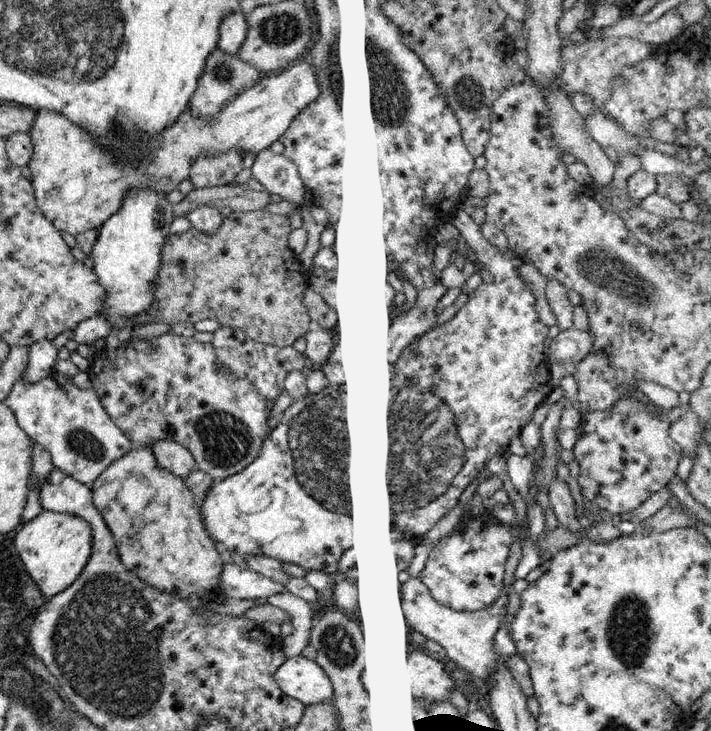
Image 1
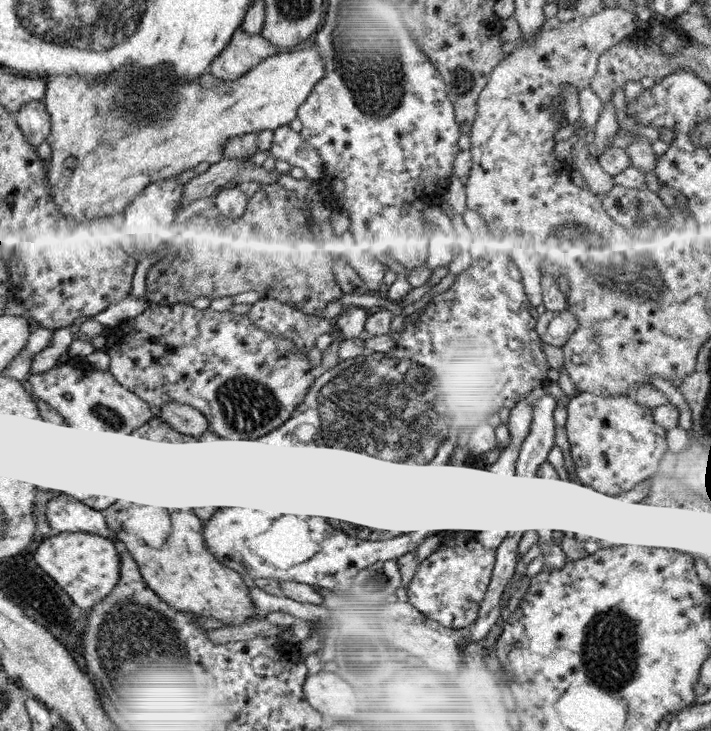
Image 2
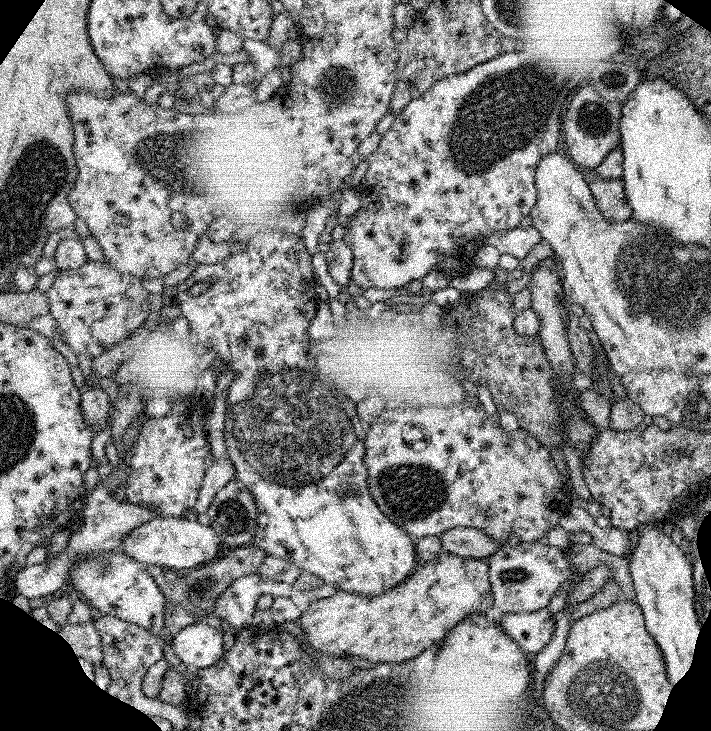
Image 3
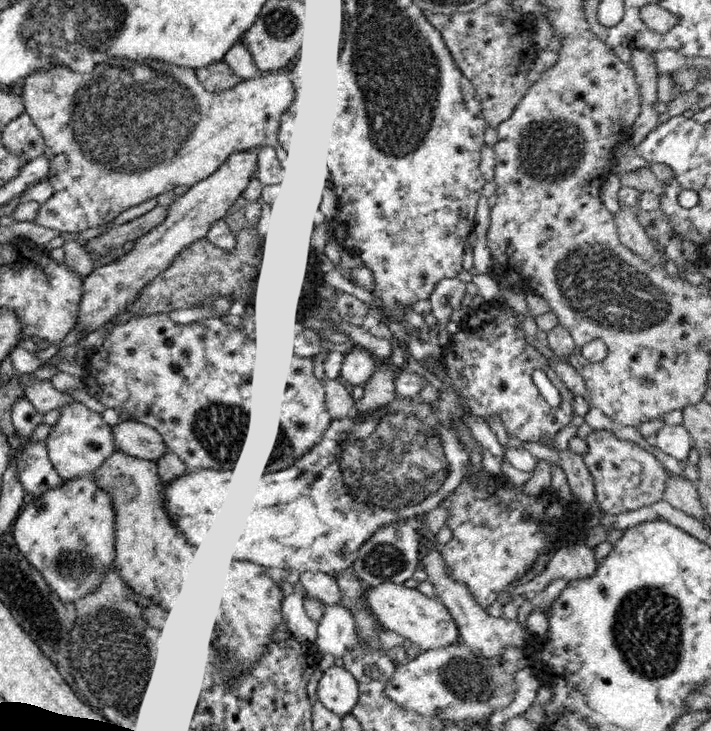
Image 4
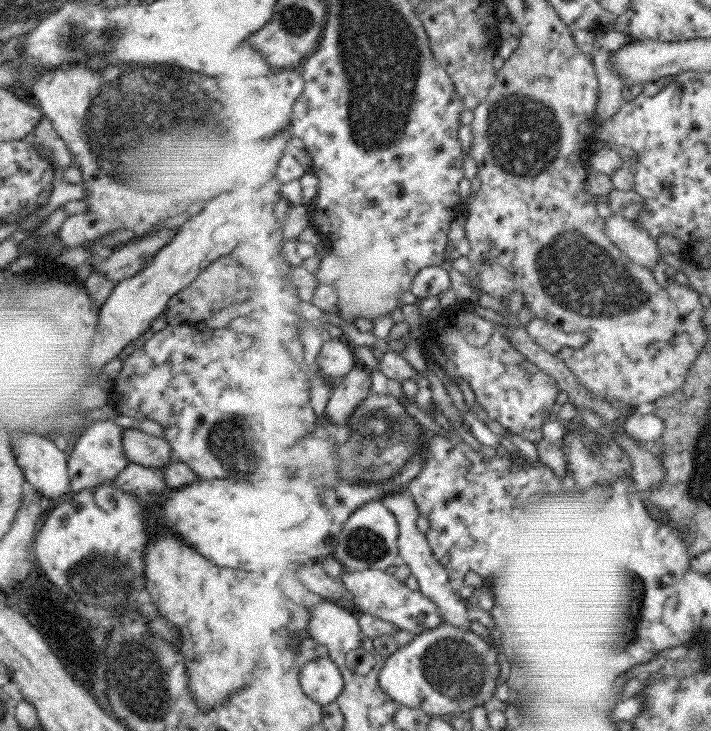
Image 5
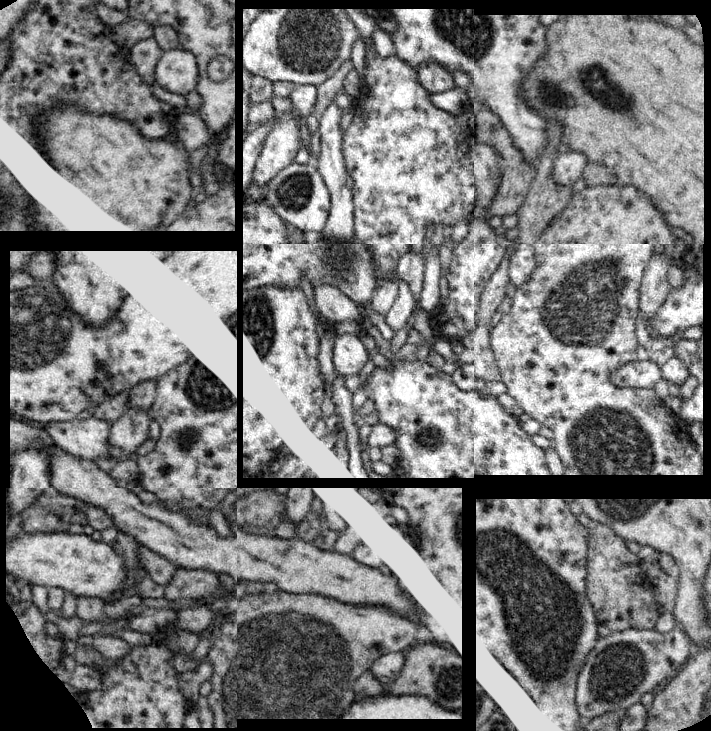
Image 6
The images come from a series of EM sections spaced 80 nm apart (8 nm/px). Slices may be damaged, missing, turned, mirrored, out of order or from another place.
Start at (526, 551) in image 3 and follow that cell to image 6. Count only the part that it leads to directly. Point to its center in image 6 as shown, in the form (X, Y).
(87, 439)

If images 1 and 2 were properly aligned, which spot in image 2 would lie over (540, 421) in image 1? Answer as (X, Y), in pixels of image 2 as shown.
(530, 395)

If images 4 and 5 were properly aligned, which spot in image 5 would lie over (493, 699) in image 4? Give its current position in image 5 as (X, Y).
(473, 685)

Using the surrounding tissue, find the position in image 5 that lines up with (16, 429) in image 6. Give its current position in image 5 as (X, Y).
(40, 502)

